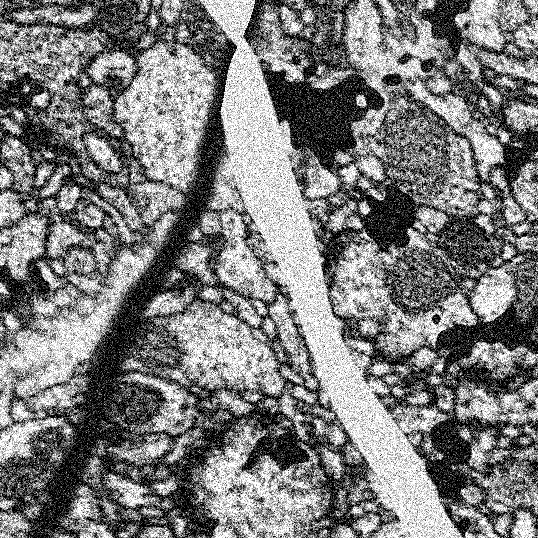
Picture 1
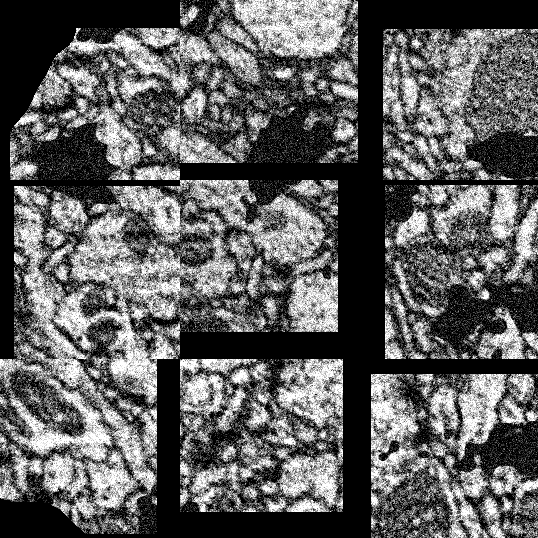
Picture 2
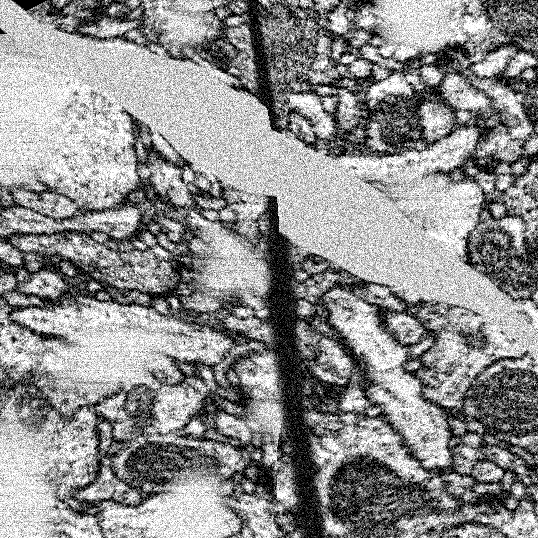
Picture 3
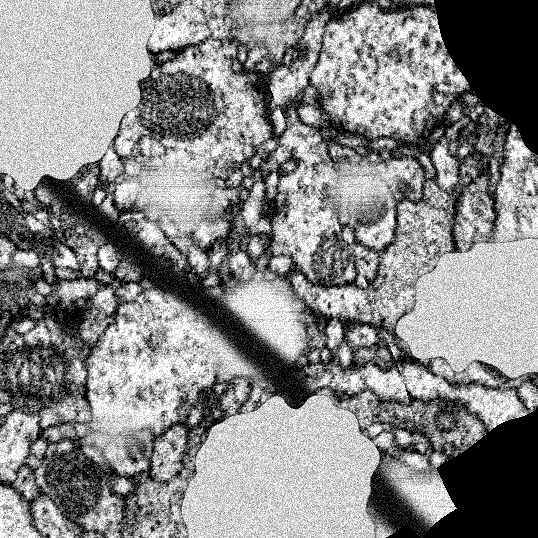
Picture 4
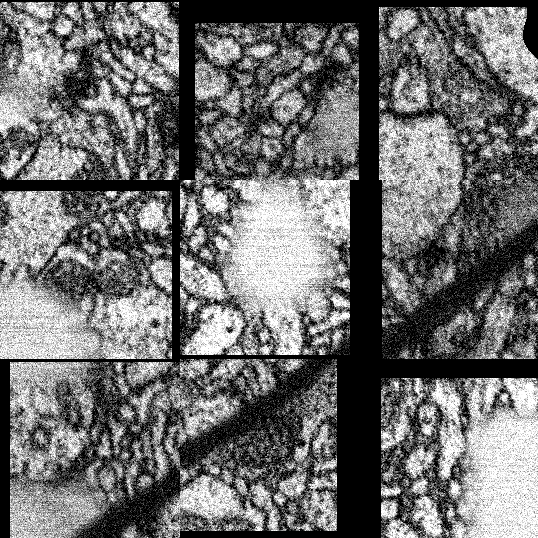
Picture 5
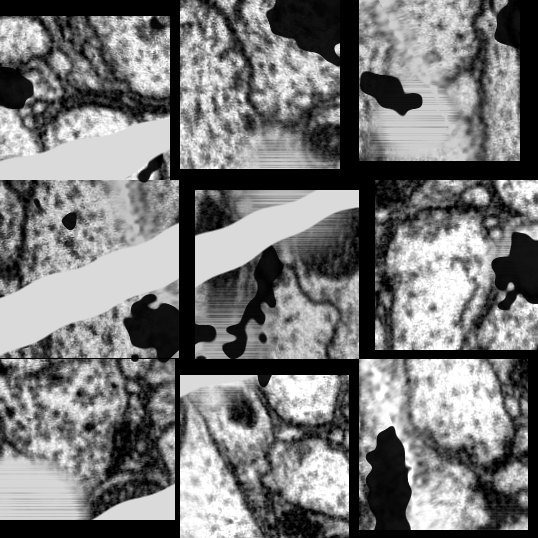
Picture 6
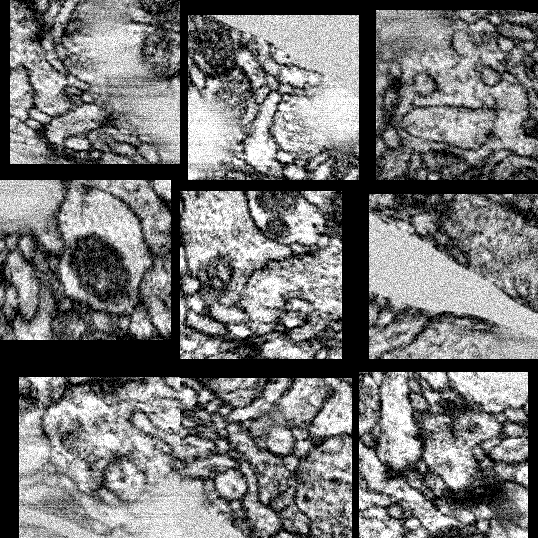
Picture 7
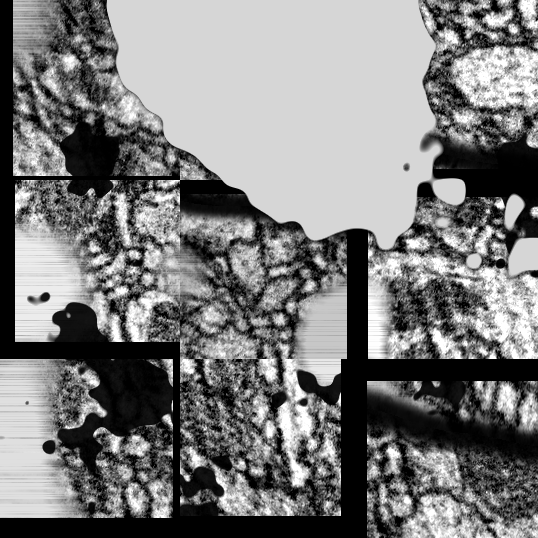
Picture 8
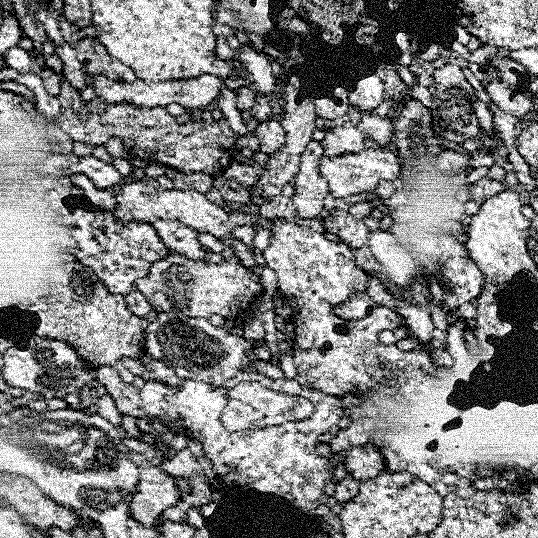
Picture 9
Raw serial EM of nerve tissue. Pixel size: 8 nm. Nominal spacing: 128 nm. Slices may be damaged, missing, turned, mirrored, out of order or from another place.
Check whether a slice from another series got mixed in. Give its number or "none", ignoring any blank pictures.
6

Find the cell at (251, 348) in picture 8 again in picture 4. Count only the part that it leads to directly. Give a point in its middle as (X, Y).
(472, 232)

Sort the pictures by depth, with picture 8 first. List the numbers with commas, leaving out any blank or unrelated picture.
8, 2, 3, 9, 7, 5, 1, 4

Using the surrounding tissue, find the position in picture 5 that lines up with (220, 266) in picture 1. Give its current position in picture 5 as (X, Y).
(212, 304)

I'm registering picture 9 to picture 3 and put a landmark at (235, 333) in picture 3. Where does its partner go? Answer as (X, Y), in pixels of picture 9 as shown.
(276, 212)

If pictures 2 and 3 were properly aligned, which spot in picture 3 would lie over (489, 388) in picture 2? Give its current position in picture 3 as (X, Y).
(372, 327)

